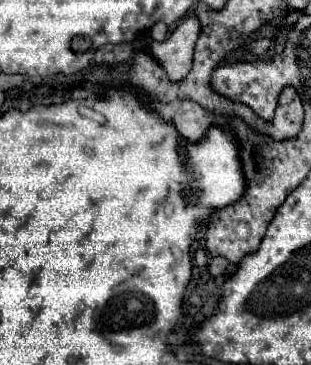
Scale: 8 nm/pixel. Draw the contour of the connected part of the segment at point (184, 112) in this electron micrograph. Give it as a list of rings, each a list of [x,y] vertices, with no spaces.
[[[185,100],[179,108],[179,112],[173,116],[173,124],[177,126],[179,134],[187,140],[199,140],[205,130],[211,126],[211,120],[215,118],[213,112],[207,108],[201,108],[197,102]]]

